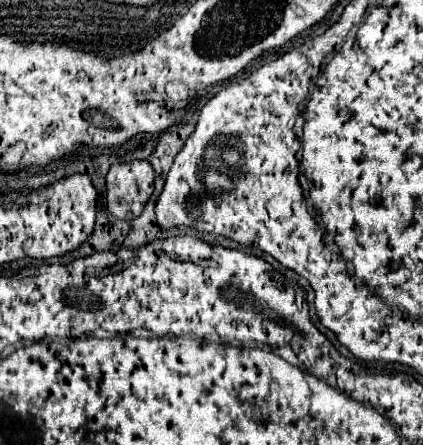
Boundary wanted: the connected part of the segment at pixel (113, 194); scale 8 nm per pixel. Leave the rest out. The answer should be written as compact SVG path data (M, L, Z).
M129 161L111 165L107 173L107 209L117 219L141 215L153 193L153 167L149 161Z

